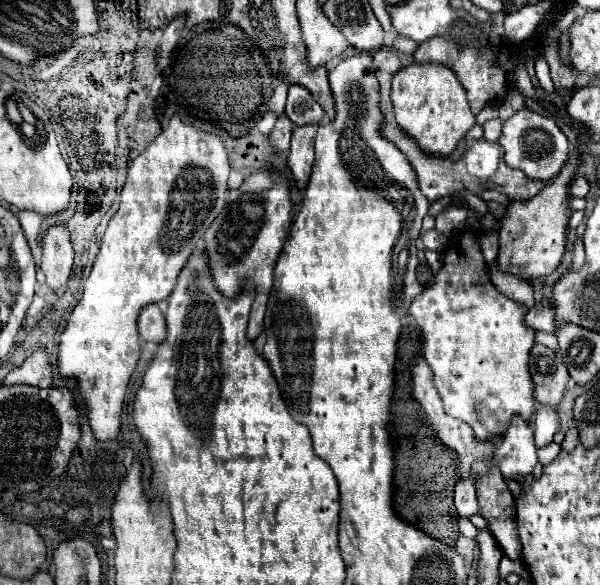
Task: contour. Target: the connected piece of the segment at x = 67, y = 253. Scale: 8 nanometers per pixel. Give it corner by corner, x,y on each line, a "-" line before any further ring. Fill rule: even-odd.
61,224
49,226
39,246
41,246
41,270
47,276
47,284
53,290
57,290
69,280
73,266
73,246
67,226

